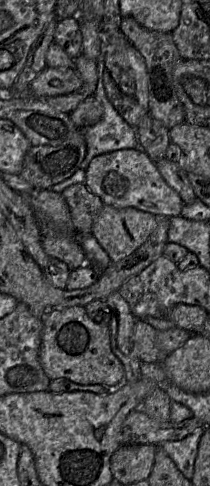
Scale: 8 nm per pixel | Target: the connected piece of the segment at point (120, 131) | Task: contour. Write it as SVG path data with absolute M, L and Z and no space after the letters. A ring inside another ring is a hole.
M98 59L96 67L98 80L94 96L103 107L103 115L96 124L79 128L85 136L87 145L86 156L80 166L84 171L98 155L121 149L140 148L136 128L124 120L108 99L103 80L104 60Z

